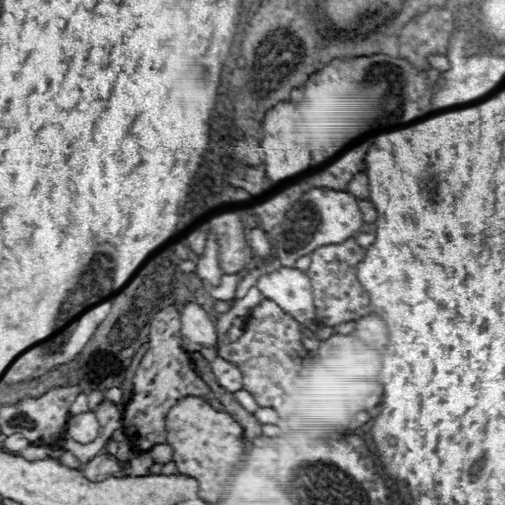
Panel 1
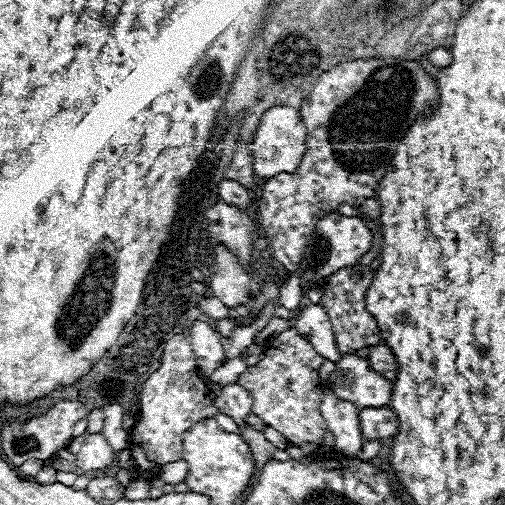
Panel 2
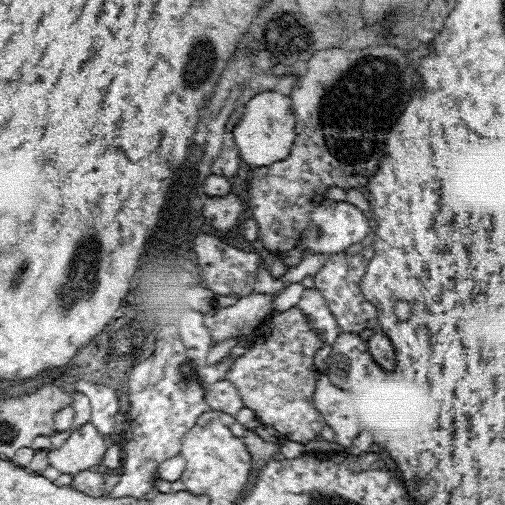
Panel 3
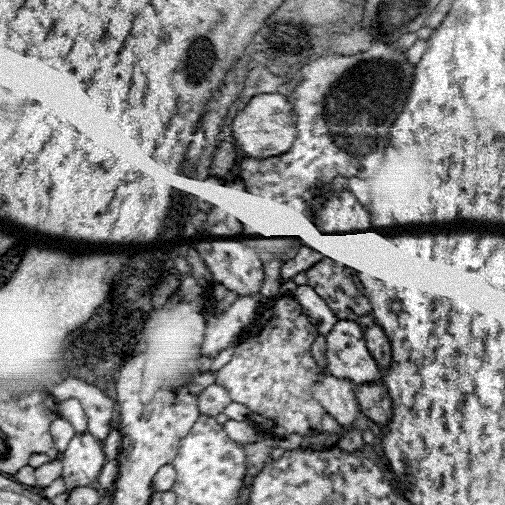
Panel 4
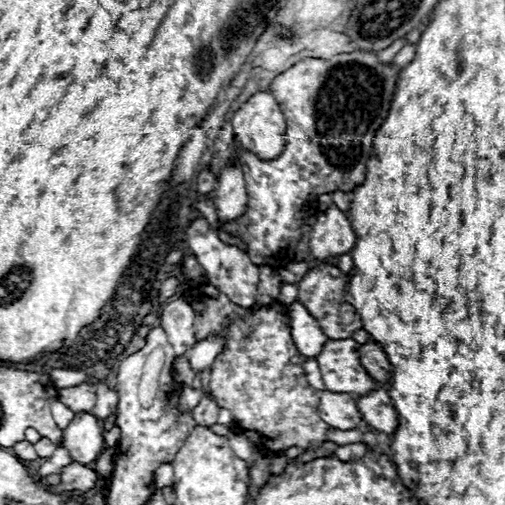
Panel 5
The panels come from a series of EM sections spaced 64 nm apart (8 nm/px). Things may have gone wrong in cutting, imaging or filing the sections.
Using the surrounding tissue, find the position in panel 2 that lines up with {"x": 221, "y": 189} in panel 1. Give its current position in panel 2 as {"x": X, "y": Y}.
{"x": 217, "y": 183}

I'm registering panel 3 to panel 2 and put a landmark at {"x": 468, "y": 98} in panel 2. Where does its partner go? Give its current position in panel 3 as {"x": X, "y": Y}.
{"x": 460, "y": 93}

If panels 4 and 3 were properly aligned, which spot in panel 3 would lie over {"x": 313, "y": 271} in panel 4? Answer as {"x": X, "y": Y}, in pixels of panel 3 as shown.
{"x": 320, "y": 275}

